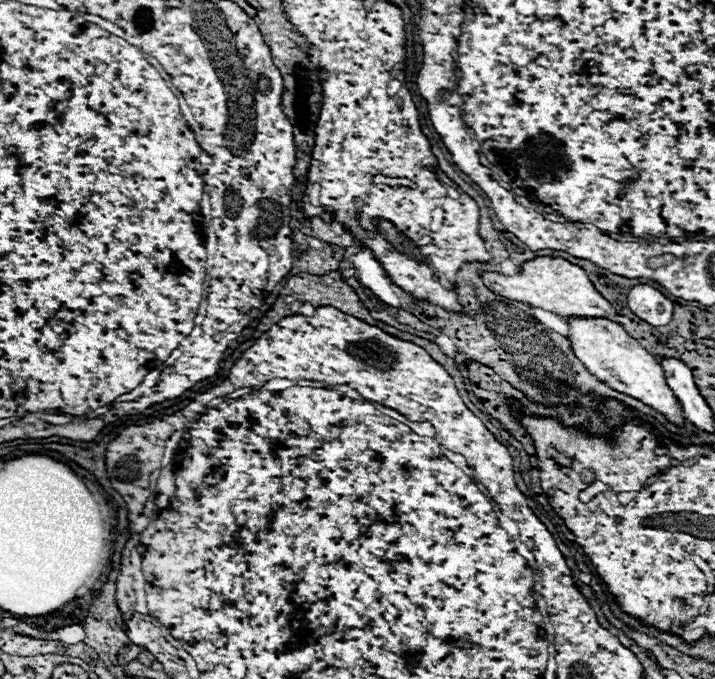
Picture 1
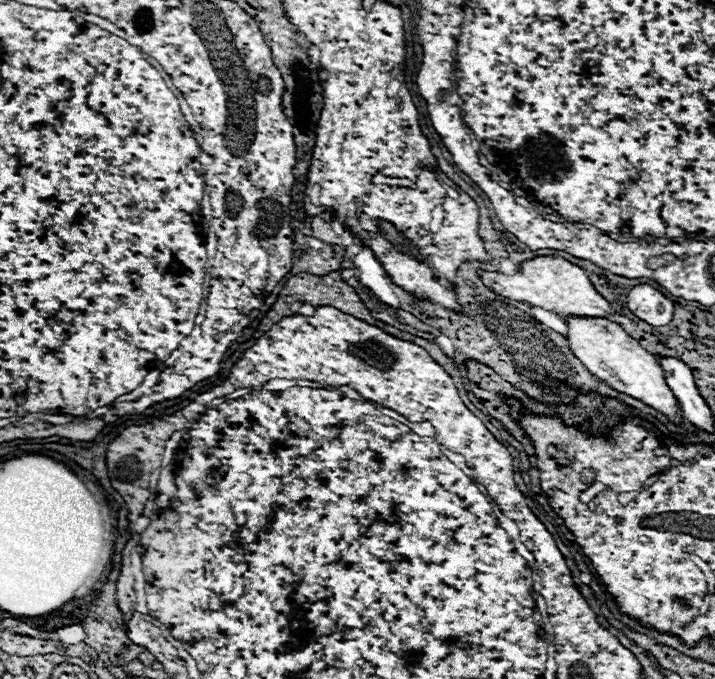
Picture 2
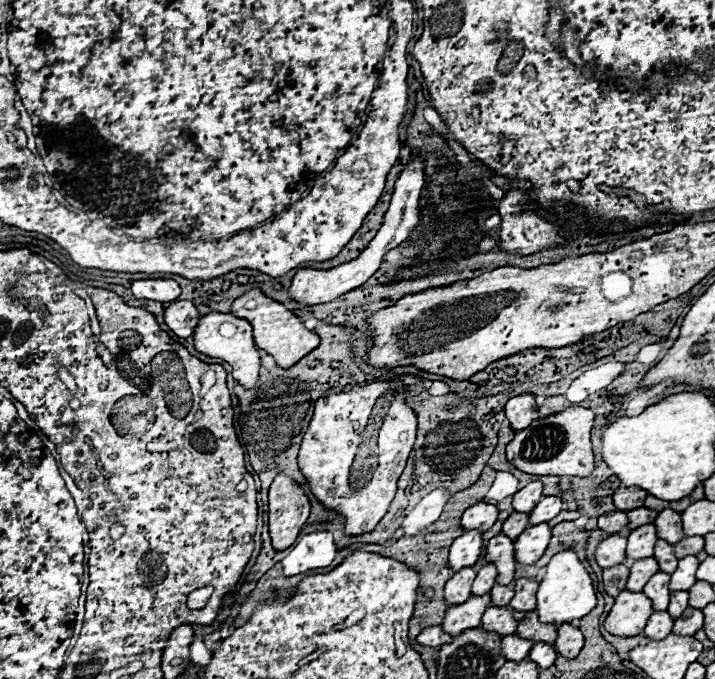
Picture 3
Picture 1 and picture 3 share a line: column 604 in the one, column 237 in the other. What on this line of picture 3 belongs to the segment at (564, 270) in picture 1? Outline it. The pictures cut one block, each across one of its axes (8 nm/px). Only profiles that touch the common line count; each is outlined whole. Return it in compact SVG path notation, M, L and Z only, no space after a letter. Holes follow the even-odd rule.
M250 290L244 296L240 296L238 300L234 300L232 314L248 320L252 324L256 346L260 350L266 350L270 356L274 356L280 368L294 366L296 362L300 362L300 358L304 358L304 354L312 352L320 344L318 334L306 330L306 326L294 312L286 310L280 302L264 296L260 290Z

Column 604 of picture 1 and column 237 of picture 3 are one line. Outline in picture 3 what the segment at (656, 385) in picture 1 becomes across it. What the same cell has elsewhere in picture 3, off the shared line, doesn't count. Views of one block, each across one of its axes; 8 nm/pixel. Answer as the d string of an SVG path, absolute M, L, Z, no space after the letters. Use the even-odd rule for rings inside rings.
M206 314L198 320L196 332L194 332L194 344L196 350L210 356L210 358L222 358L234 368L234 380L244 388L256 388L260 382L260 352L252 338L252 326L246 320L240 320L232 314Z

